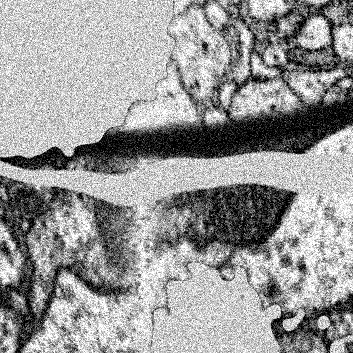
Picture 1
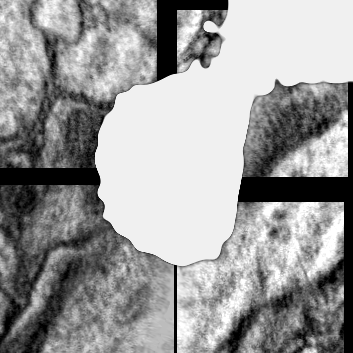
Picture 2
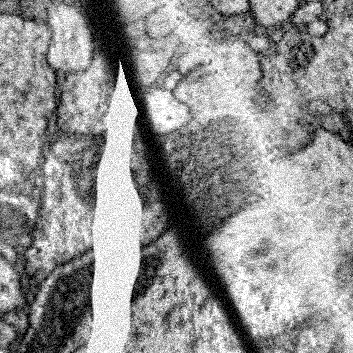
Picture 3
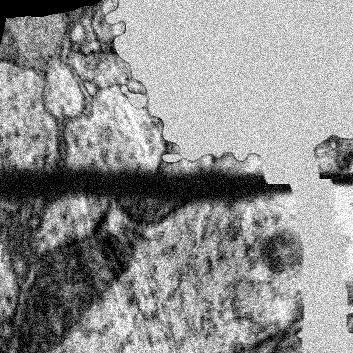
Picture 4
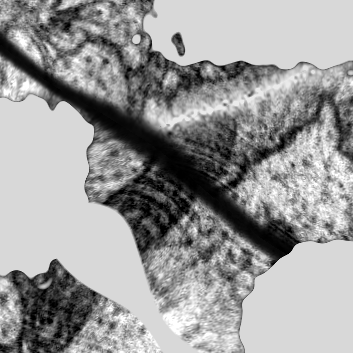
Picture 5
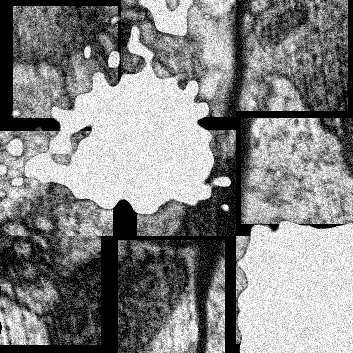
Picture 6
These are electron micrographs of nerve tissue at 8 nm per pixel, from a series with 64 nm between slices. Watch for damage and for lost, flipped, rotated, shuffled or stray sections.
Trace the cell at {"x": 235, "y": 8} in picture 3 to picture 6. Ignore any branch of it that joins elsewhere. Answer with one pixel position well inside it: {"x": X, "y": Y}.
{"x": 220, "y": 1}

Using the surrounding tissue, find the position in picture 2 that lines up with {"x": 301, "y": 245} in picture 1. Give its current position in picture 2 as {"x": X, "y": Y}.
{"x": 288, "y": 219}

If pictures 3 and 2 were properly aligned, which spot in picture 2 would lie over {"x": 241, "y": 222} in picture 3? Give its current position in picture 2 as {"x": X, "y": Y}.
{"x": 275, "y": 169}

